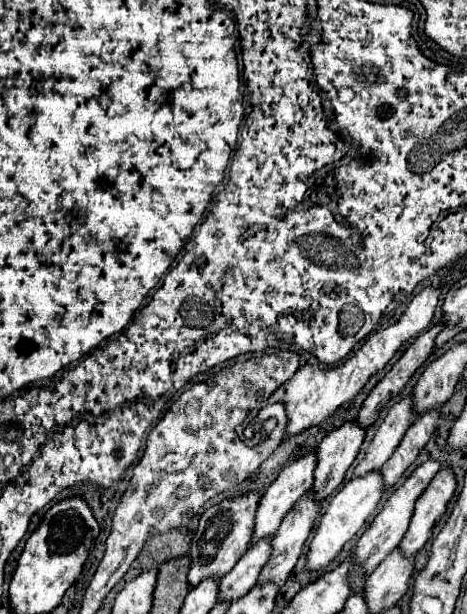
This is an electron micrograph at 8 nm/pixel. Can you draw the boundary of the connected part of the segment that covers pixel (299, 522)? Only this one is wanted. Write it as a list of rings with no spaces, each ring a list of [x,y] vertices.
[[[312,489],[298,499],[298,503],[286,513],[282,525],[276,531],[276,537],[272,541],[272,557],[264,565],[260,573],[260,581],[274,581],[276,585],[284,585],[284,581],[290,577],[298,557],[302,555],[302,547],[306,539],[310,537],[310,531],[314,527],[316,515],[320,511],[322,501],[316,501]]]

